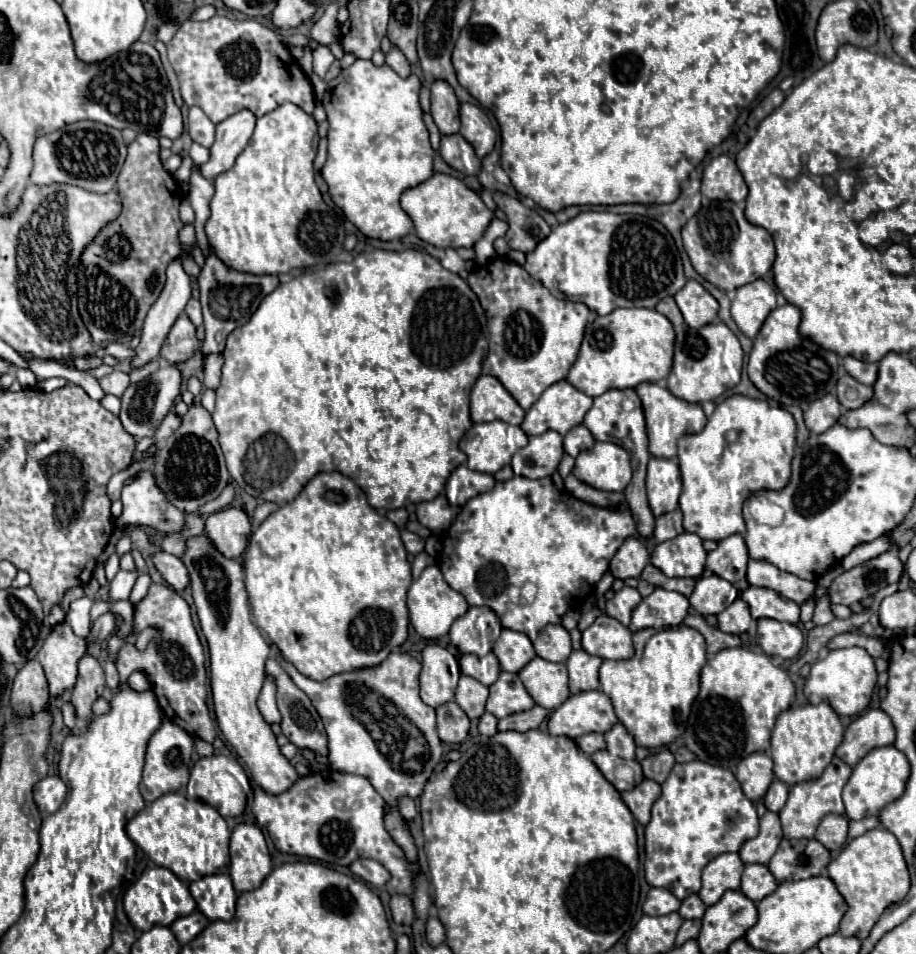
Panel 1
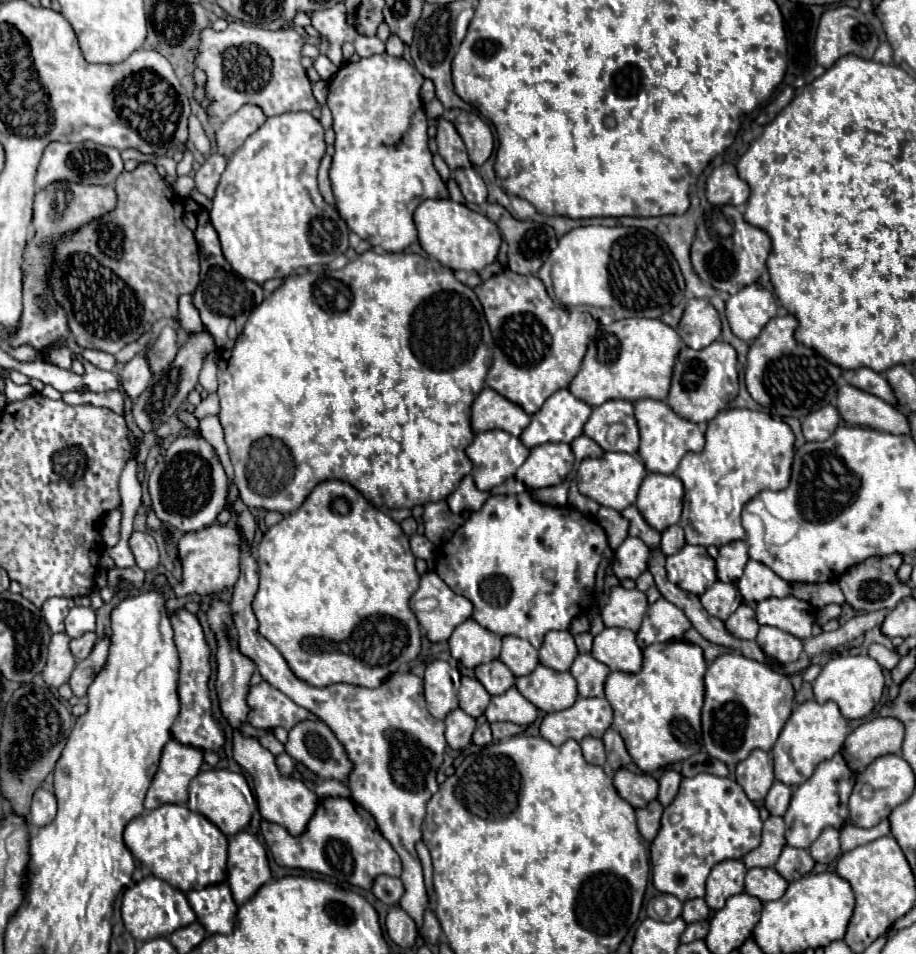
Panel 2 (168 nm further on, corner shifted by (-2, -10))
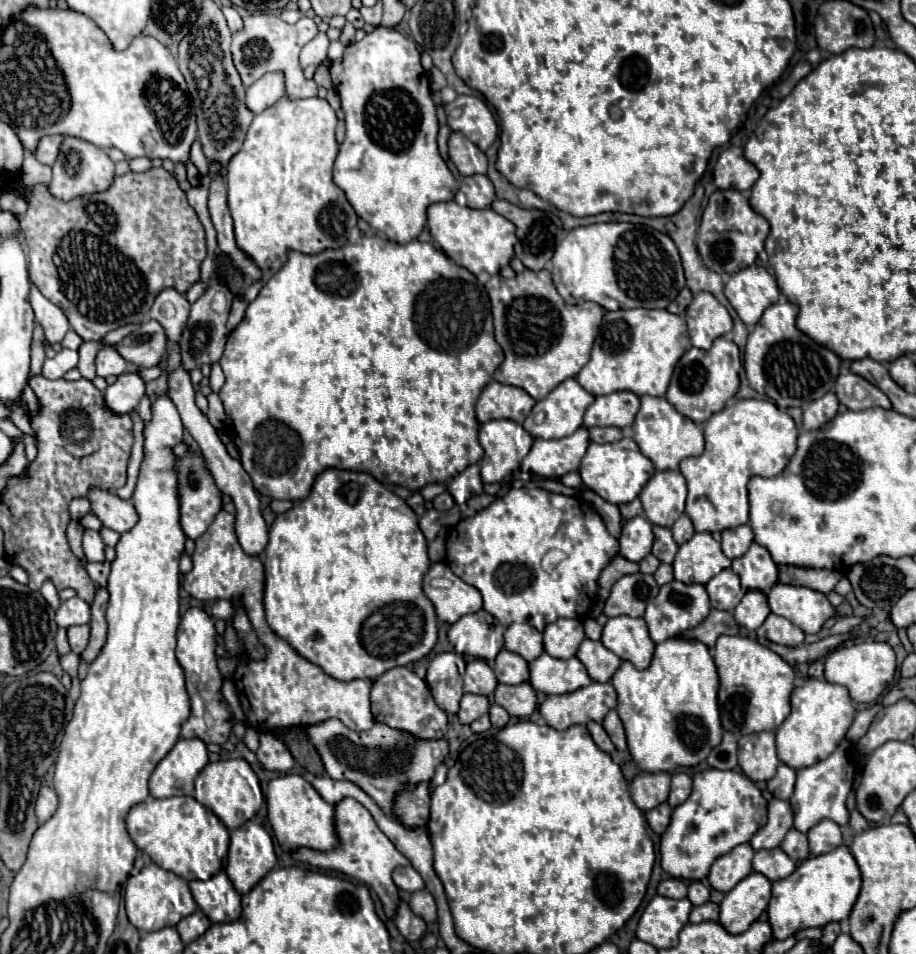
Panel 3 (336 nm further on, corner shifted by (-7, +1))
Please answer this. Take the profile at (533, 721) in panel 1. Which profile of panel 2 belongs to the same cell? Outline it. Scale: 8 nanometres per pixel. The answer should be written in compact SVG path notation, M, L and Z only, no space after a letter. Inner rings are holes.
M494 722L494 724L490 724L490 728L492 728L494 742L504 740L504 738L510 738L514 734L520 734L524 730L524 726L516 726L512 722Z

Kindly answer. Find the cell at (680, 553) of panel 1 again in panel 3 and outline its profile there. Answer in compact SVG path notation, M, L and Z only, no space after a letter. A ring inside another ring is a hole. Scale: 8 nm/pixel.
M695 533L679 551L673 561L675 579L685 585L705 585L711 577L731 567L731 559L721 553L721 545L709 533Z

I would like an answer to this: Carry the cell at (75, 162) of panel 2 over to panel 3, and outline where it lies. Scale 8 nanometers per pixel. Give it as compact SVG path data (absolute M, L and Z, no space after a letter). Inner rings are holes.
M49 135L49 137L43 137L37 145L37 161L43 163L43 165L53 165L55 159L57 159L57 153L59 153L59 147L61 147L61 141L63 137L61 135Z

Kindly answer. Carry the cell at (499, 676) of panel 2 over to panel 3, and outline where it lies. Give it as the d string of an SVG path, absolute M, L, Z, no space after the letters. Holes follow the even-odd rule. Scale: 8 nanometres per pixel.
M501 649L501 653L497 655L493 671L495 671L497 681L505 685L519 685L529 679L527 661L521 655L511 653L507 649Z

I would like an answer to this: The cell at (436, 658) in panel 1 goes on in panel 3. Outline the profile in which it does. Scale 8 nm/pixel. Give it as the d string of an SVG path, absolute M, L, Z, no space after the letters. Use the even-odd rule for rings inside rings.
M456 652L439 653L427 669L427 685L441 709L447 713L459 711L459 701L463 697L463 675L466 662Z

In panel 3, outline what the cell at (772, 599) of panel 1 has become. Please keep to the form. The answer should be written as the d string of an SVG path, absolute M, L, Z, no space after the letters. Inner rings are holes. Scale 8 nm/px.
M775 585L769 593L769 607L775 615L789 619L805 633L817 633L825 619L833 615L833 607L823 593L797 585Z

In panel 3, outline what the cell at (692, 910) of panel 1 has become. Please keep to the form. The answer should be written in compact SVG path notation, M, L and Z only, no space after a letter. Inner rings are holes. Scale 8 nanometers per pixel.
M695 881L695 883L689 885L689 895L687 895L687 899L689 899L693 905L703 905L703 903L709 901L709 897L711 897L709 885L705 885L705 883L701 883L701 881Z

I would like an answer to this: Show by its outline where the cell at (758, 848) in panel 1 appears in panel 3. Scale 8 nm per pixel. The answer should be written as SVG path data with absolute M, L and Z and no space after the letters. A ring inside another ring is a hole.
M773 799L769 803L769 821L767 821L767 825L761 827L749 843L755 851L775 849L775 847L781 845L781 841L785 839L785 835L791 827L793 827L793 811L791 811L789 801Z

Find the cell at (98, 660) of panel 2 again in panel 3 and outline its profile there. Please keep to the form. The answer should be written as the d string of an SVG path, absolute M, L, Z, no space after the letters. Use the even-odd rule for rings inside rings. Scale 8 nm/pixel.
M99 589L95 595L95 601L91 603L91 639L87 649L81 653L81 659L85 663L93 663L93 657L101 653L107 637L107 621L105 621L105 609L109 603L109 593L107 589Z

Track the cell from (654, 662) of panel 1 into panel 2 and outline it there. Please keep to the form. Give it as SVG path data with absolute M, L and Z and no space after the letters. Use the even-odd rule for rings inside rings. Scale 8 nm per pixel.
M664 642L644 650L644 666L638 674L610 672L606 698L614 710L612 728L626 742L632 760L650 774L668 764L682 762L702 750L700 710L704 702L706 660L696 644Z

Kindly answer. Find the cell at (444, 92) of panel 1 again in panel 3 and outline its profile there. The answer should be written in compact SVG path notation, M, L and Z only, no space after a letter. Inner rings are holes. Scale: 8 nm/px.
M451 131L449 135L449 159L461 175L487 173L487 157L479 151L463 133Z

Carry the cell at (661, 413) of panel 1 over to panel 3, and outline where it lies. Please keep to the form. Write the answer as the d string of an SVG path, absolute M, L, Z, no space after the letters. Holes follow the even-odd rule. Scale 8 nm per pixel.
M641 397L639 413L631 425L631 437L659 471L677 469L681 459L703 453L703 429L689 417L681 415L665 397Z

